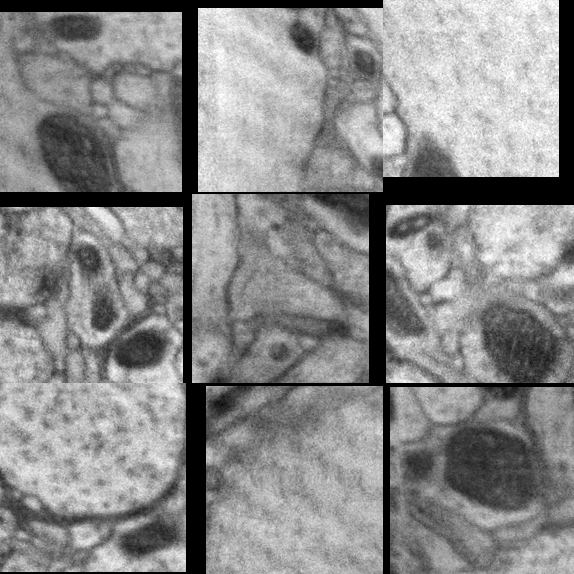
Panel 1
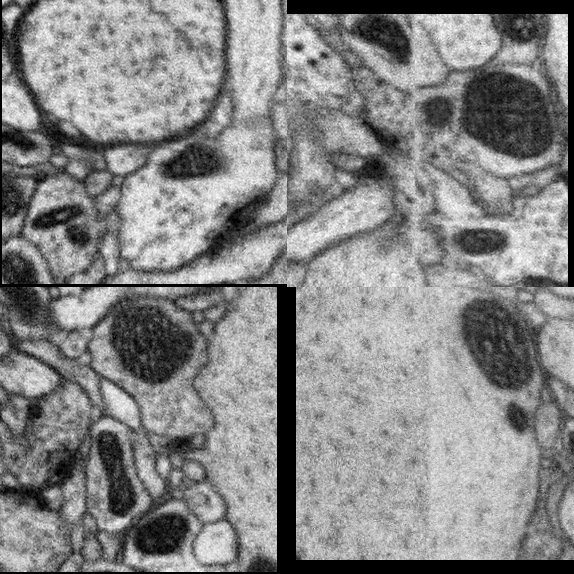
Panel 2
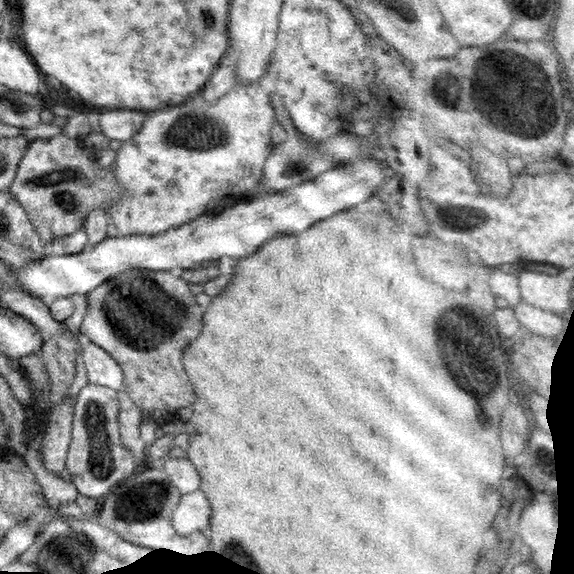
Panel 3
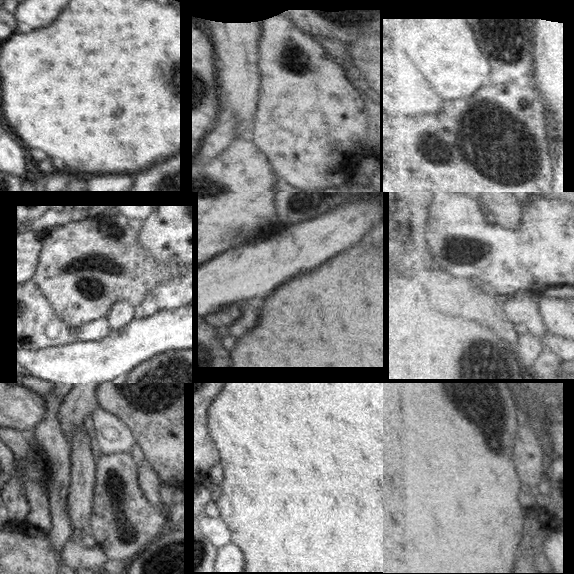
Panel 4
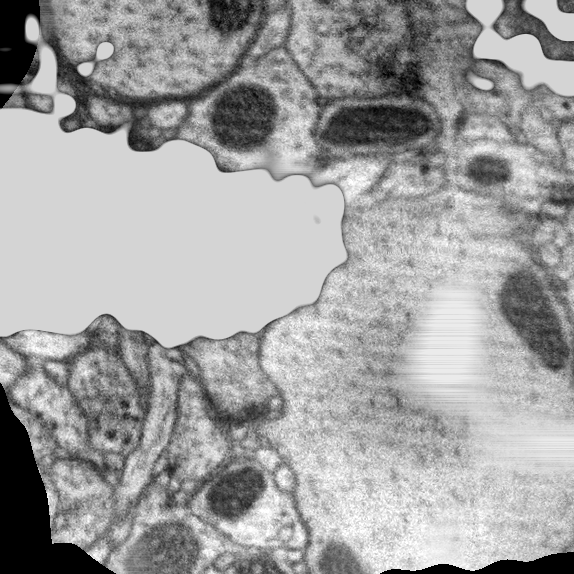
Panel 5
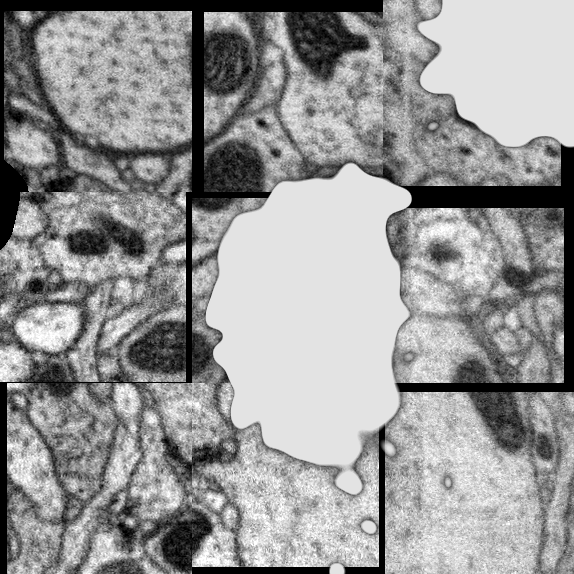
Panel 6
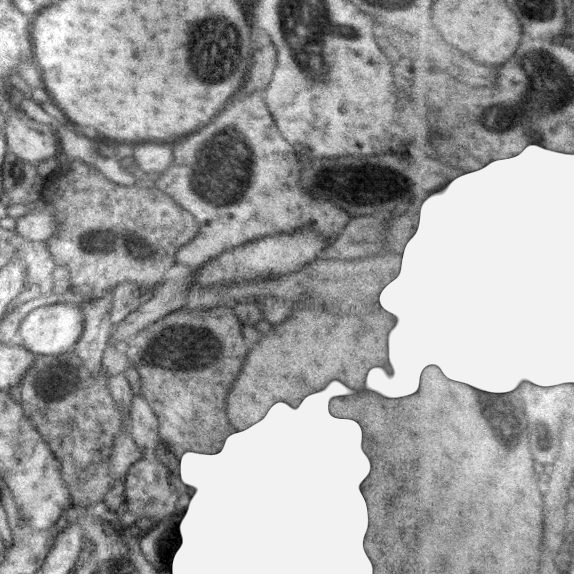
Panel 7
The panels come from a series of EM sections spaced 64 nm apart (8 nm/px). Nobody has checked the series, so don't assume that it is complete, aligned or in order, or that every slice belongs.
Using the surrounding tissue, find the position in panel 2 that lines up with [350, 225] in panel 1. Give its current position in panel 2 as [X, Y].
[387, 62]

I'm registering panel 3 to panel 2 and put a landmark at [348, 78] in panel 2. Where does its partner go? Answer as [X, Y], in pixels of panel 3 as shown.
[354, 44]

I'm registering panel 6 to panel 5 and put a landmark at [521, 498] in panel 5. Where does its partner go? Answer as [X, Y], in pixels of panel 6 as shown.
[469, 573]

